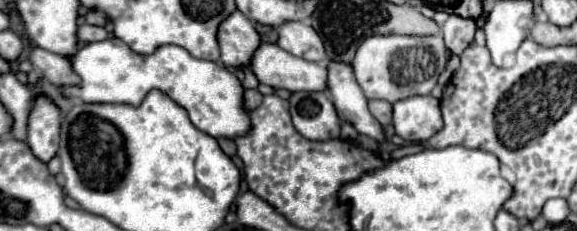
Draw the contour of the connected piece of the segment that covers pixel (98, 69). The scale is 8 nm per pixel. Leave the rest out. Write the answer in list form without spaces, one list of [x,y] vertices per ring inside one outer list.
[[[110,37],[110,39],[98,41],[98,43],[86,43],[70,57],[70,63],[72,63],[74,73],[80,77],[80,83],[60,87],[64,97],[76,97],[76,99],[88,101],[88,103],[140,105],[150,89],[160,89],[174,103],[178,103],[180,107],[184,107],[188,111],[188,117],[196,129],[200,129],[212,137],[238,137],[238,135],[248,133],[248,129],[250,129],[250,117],[242,107],[244,89],[242,89],[238,77],[214,61],[204,61],[204,59],[192,57],[186,49],[182,49],[178,45],[162,45],[150,55],[138,55],[118,37]]]

